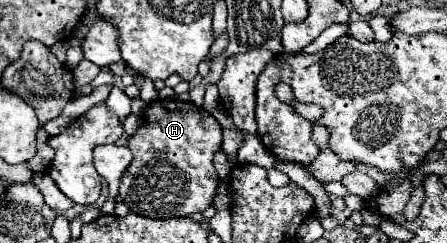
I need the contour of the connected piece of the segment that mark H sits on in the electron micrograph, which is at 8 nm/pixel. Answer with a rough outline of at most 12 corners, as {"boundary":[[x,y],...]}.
{"boundary":[[156,99],[128,137],[118,199],[142,217],[206,211],[218,121]]}

